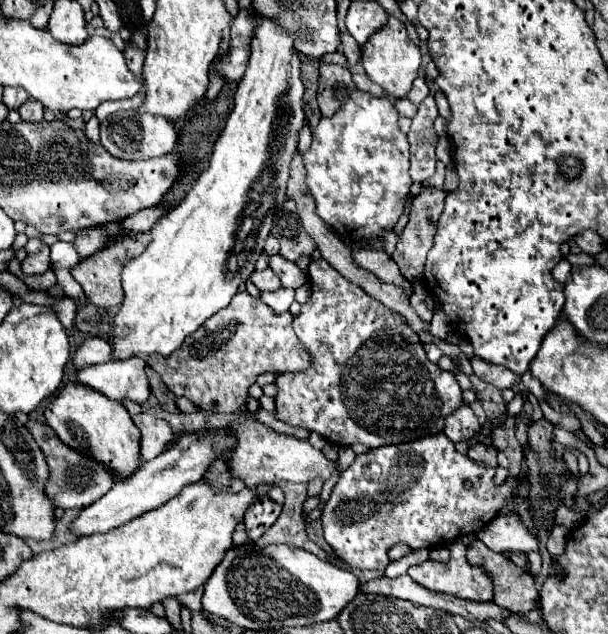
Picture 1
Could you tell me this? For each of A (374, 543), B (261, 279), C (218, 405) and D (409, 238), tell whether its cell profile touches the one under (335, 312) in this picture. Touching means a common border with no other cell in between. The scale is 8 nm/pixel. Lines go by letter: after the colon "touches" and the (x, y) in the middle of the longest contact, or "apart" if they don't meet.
A: touches (407, 441)
B: apart
C: touches (304, 347)
D: apart

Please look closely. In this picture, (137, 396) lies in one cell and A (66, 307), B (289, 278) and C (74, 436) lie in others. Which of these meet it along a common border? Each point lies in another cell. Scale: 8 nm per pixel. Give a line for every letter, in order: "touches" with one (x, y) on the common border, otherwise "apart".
A: apart
B: apart
C: touches (99, 392)

